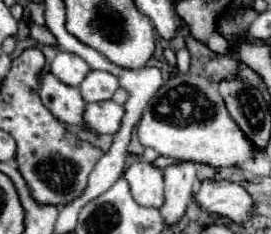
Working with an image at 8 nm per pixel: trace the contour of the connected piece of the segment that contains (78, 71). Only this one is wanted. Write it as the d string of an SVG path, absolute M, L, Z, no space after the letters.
M60 51L50 65L50 73L54 77L58 77L62 83L66 83L70 87L78 87L82 83L82 79L90 73L90 65L74 53Z

